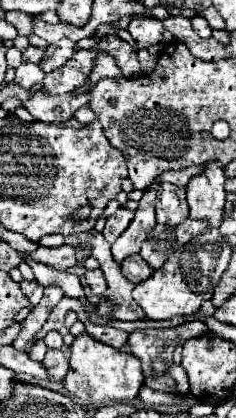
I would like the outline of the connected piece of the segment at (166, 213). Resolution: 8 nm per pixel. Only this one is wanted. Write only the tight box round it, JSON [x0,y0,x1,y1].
[156,183,188,225]

